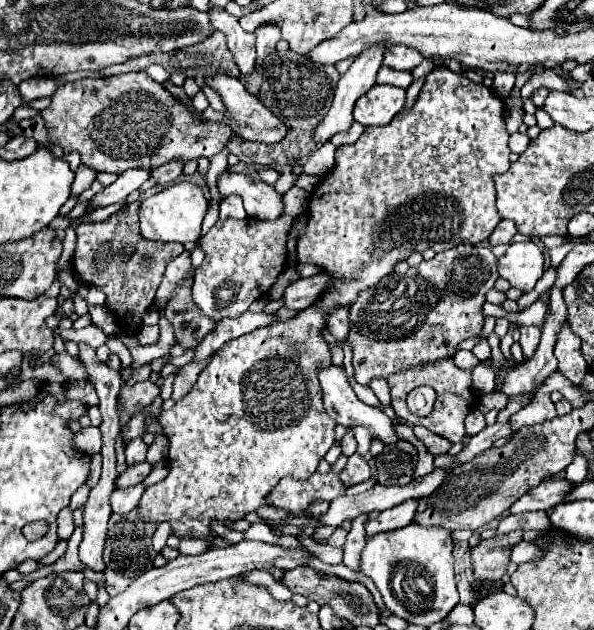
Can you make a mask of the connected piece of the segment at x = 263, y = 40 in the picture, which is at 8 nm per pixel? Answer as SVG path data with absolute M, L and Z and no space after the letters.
M265 24L263 28L257 28L257 60L265 60L269 54L275 52L275 44L279 42L279 28Z

